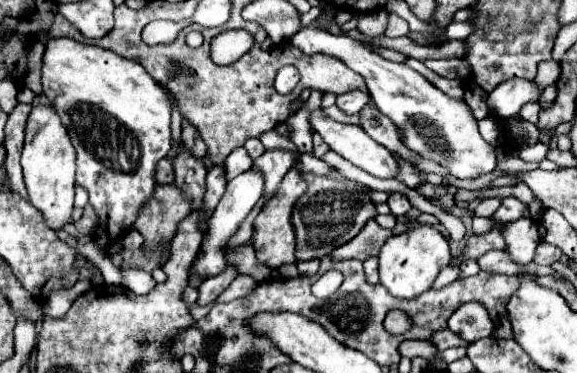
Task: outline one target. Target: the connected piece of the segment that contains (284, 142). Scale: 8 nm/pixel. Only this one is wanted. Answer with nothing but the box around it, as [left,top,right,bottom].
[260,130,296,152]

